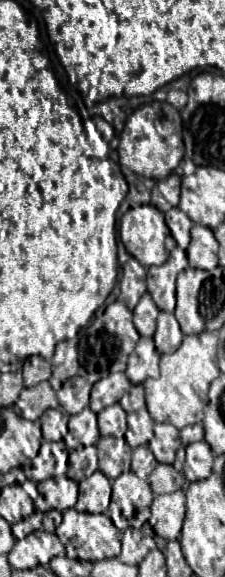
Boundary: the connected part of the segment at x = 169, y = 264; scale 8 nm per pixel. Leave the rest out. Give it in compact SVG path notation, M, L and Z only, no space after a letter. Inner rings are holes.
M179 246L171 250L169 260L161 266L151 266L147 270L147 288L155 306L163 312L175 310L175 278L187 268L187 254Z

